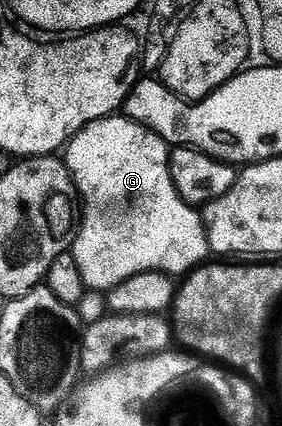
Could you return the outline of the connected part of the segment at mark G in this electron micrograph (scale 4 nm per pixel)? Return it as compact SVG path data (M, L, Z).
M123 116L103 118L82 128L68 141L62 161L72 173L82 203L82 217L70 253L89 291L110 291L127 278L151 270L159 270L169 276L184 276L197 269L207 259L204 257L209 257L208 231L201 211L182 200L176 191L169 143L159 138L153 130Z

